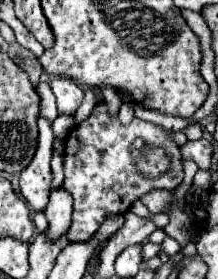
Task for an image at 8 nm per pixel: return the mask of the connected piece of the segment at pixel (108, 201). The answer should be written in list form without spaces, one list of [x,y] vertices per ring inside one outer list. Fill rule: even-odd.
[[[97,102],[91,116],[79,124],[73,126],[73,130],[67,136],[65,142],[65,182],[63,186],[73,196],[73,222],[69,228],[69,238],[73,242],[89,240],[99,226],[105,222],[105,218],[115,214],[125,214],[133,202],[141,200],[141,196],[149,194],[147,178],[139,178],[135,170],[131,170],[131,154],[129,146],[135,138],[143,138],[147,142],[159,142],[159,146],[167,146],[167,152],[171,154],[171,170],[163,174],[163,178],[157,178],[153,184],[157,188],[173,190],[183,182],[183,158],[179,146],[171,140],[171,136],[157,124],[143,122],[139,118],[133,118],[131,124],[121,124],[117,114],[109,112],[107,102]]]

